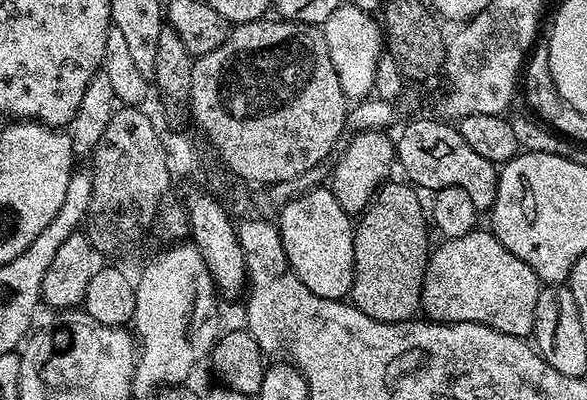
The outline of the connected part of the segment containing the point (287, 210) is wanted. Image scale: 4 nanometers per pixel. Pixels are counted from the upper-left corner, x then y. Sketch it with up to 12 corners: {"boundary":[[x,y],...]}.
{"boundary":[[330,188],[278,210],[291,270],[321,299],[355,278],[352,214]]}

